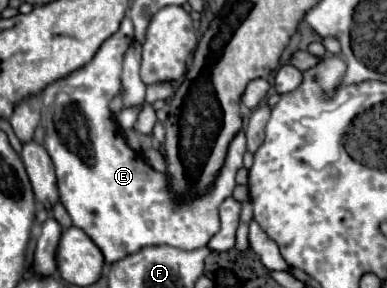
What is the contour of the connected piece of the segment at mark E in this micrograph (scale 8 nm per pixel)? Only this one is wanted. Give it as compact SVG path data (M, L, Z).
M125 17L121 21L119 31L113 33L99 47L95 57L85 67L81 67L81 69L73 71L71 75L67 75L65 79L49 85L41 93L43 123L47 125L51 121L51 125L45 127L43 147L47 149L49 157L53 159L53 165L55 165L59 201L71 215L73 225L83 229L93 239L93 243L101 249L107 265L123 259L125 255L133 255L139 249L149 247L149 245L171 245L171 247L185 249L185 251L205 247L209 243L209 239L213 237L213 219L219 219L217 209L219 209L221 201L227 199L235 189L235 173L237 173L237 169L243 167L243 153L245 153L245 135L243 135L243 131L239 131L233 137L233 141L229 143L225 163L223 163L217 179L211 183L211 187L201 191L201 195L193 195L193 199L177 201L173 189L167 185L167 183L171 183L169 175L153 171L149 167L149 163L125 143L121 127L117 127L115 115L109 111L109 101L121 91L121 65L123 65L121 59L123 59L125 51L131 47L131 43L133 43L133 23L129 17Z

